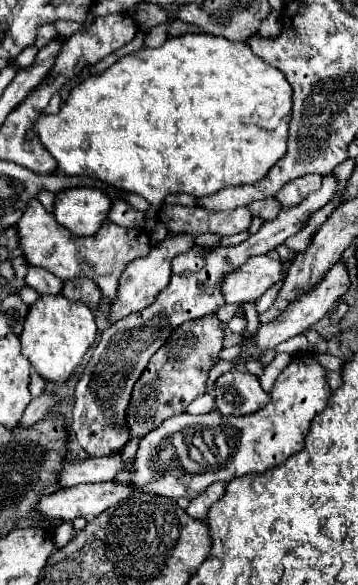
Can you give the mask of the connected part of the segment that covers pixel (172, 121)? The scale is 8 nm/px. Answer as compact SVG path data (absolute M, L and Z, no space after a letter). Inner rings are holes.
M187 33L181 37L169 37L161 47L157 49L139 49L131 55L121 57L117 63L113 63L107 71L101 75L91 75L83 83L79 83L67 97L67 101L61 105L61 111L57 115L41 115L33 127L33 131L39 133L41 143L47 147L47 151L57 159L59 169L65 175L83 175L97 181L103 181L105 185L111 185L115 189L139 193L145 197L151 205L151 217L157 215L157 211L163 205L163 199L169 193L187 193L193 197L213 195L221 191L223 187L231 185L253 185L259 179L267 175L267 171L285 155L287 151L287 131L289 131L289 119L291 119L291 95L293 89L285 75L275 69L273 65L267 65L261 57L257 57L247 43L235 43L225 37L213 37L207 33Z

